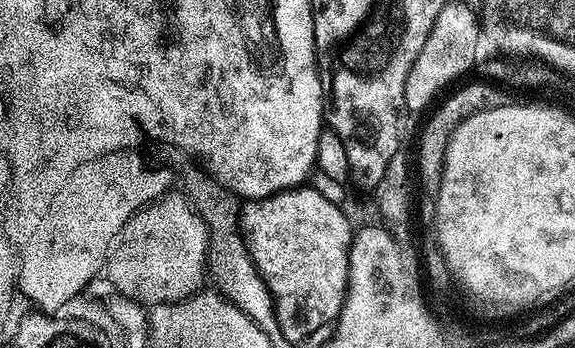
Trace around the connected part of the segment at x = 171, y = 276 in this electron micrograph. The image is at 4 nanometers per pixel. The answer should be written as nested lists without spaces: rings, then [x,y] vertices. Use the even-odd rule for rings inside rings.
[[[181,192],[168,193],[154,203],[142,207],[121,226],[120,232],[108,243],[103,259],[104,277],[122,296],[143,305],[177,302],[200,291],[208,271],[209,235],[202,216],[195,211],[189,198]]]

